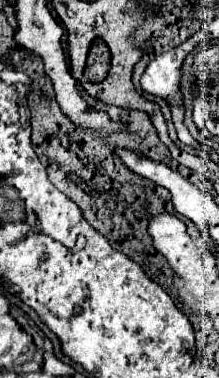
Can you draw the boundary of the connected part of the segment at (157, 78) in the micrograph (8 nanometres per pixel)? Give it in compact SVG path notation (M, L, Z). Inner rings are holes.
M199 31L195 35L191 35L185 43L151 59L141 77L143 91L163 97L169 103L171 113L173 113L173 125L177 129L177 137L181 143L191 145L191 147L195 147L195 139L183 125L185 111L183 111L183 101L181 101L181 93L179 93L179 79L181 79L179 69L183 65L183 59L195 45L199 45Z

